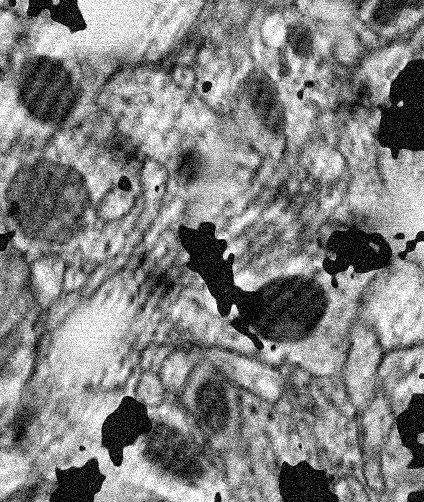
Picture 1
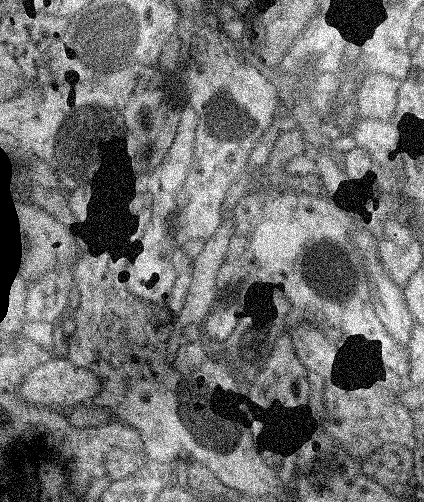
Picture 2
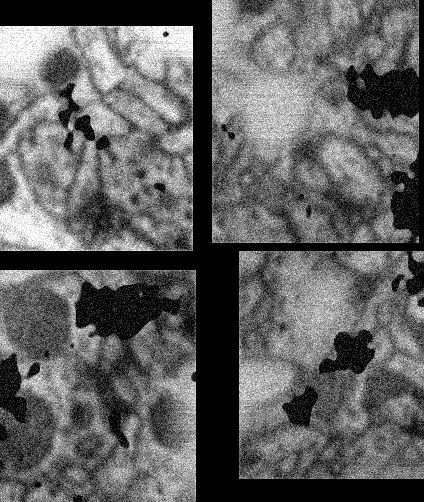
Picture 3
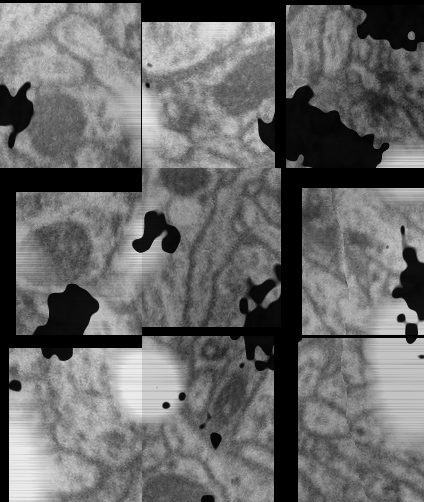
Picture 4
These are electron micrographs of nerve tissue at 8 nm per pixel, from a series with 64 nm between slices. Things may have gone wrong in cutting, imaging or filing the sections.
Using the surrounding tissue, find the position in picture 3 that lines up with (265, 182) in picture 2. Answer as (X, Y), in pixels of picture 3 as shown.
(222, 197)

